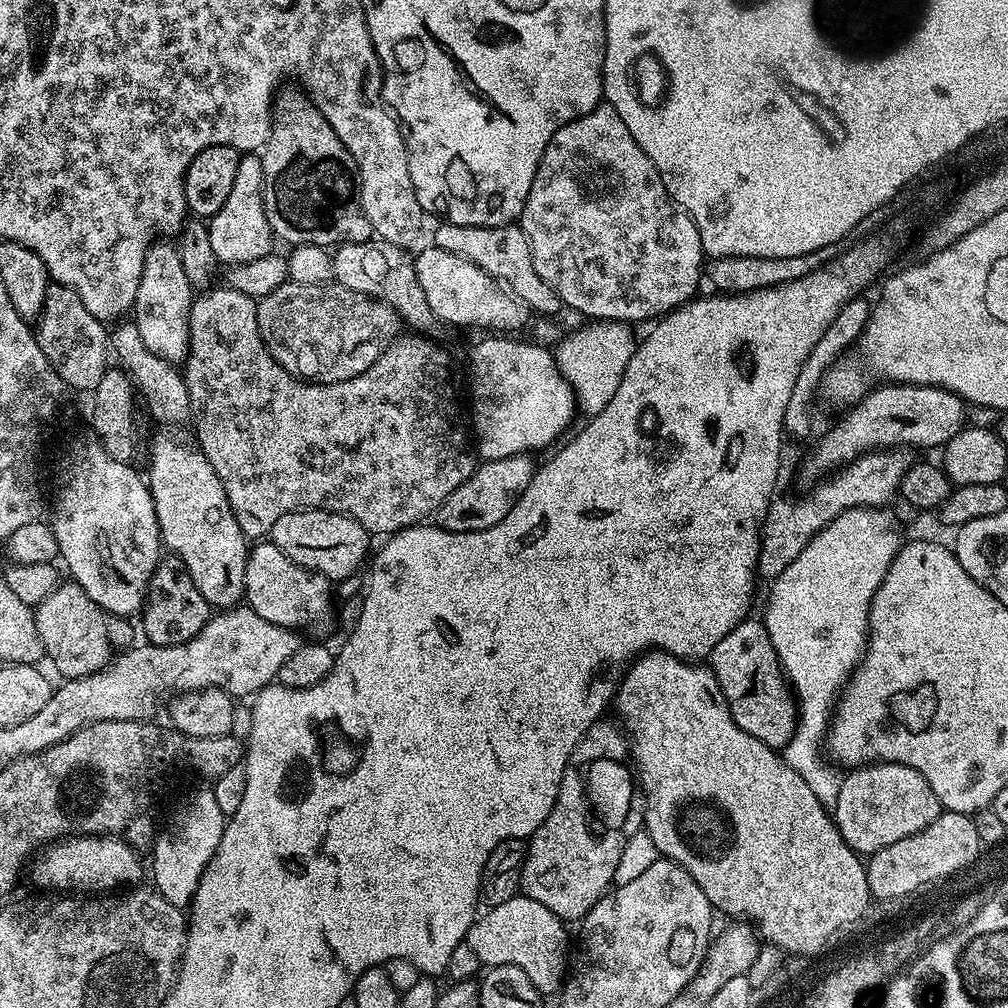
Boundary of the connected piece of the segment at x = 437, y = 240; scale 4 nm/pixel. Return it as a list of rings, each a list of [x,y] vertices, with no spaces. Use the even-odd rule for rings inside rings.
[[[440,222],[437,225],[436,233],[430,238],[433,245],[450,254],[460,255],[480,267],[533,313],[540,312],[536,314],[552,318],[556,311],[561,311],[558,294],[550,285],[542,282],[542,278],[538,278],[538,270],[534,270],[534,258],[530,258],[530,242],[519,223],[506,226],[458,226]]]

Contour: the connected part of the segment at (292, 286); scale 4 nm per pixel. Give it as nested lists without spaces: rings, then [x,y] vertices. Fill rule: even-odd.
[[[289,280],[287,284],[278,286],[278,290],[259,297],[256,313],[260,337],[268,347],[268,353],[291,376],[297,376],[300,380],[311,380],[313,384],[344,382],[370,370],[370,366],[374,366],[376,359],[402,332],[400,315],[390,306],[375,300],[372,296],[362,294],[358,290],[350,290],[335,282],[307,284]]]

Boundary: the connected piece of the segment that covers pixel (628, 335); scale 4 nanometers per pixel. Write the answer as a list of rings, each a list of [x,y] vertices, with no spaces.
[[[597,320],[585,324],[588,324],[585,328],[562,336],[555,345],[554,355],[558,370],[576,393],[577,409],[591,418],[606,410],[606,402],[614,398],[618,382],[622,382],[622,374],[626,374],[626,366],[630,366],[630,358],[636,352],[638,336],[623,320]]]

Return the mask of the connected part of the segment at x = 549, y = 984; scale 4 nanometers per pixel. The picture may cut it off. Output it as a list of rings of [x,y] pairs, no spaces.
[[[517,894],[511,896],[506,902],[498,903],[489,907],[486,914],[481,913],[473,921],[467,932],[464,942],[473,947],[481,965],[485,967],[496,967],[498,965],[516,965],[530,979],[542,996],[555,995],[562,987],[568,969],[568,934],[567,925],[557,918],[553,911],[542,905],[537,899]]]

